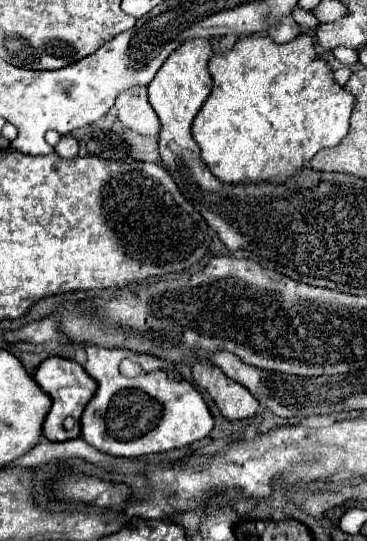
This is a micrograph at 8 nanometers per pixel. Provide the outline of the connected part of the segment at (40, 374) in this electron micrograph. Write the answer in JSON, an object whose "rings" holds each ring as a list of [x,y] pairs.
{"rings":[[[48,357],[46,361],[42,361],[34,371],[34,379],[42,387],[42,391],[46,391],[52,399],[52,407],[44,419],[46,439],[50,441],[76,439],[80,435],[82,409],[86,407],[90,397],[96,393],[96,381],[84,371],[82,365],[64,357]]]}

